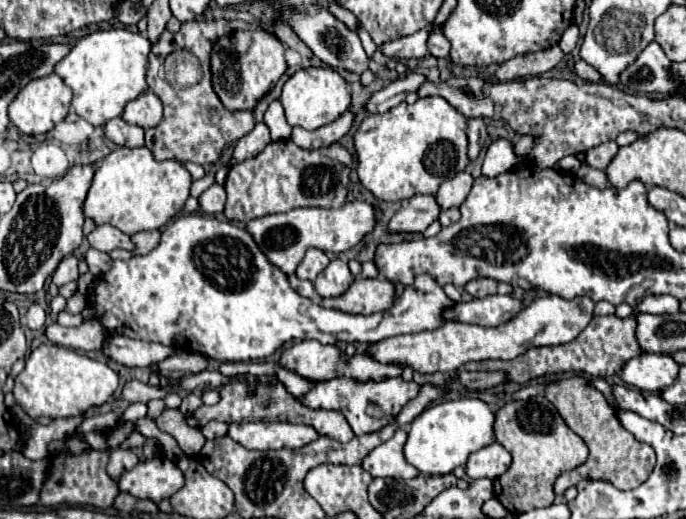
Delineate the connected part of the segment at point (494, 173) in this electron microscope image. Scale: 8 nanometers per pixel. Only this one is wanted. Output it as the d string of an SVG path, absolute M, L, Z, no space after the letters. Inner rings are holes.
M500 139L500 141L494 141L492 145L488 145L488 151L486 151L486 159L482 163L482 175L484 177L498 177L506 171L510 171L514 165L516 165L516 155L514 155L514 149L512 149L512 143Z

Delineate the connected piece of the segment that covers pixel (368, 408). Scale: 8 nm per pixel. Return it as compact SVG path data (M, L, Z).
M340 377L340 379L316 383L306 395L300 397L300 403L306 405L308 409L314 409L314 411L316 409L340 411L346 417L346 421L350 423L352 431L356 435L364 435L364 433L372 433L372 431L388 425L392 421L392 417L396 417L396 413L412 397L416 397L418 389L420 389L420 385L416 385L414 381L404 381L402 377L384 379L384 381L378 381L378 383L356 383L352 379Z

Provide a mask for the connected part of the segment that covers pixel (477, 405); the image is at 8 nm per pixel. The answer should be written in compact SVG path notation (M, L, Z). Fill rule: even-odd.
M458 399L458 401L436 403L424 409L410 423L408 441L404 445L404 457L424 475L452 473L456 467L466 465L470 453L494 441L492 425L494 425L494 413L480 399Z

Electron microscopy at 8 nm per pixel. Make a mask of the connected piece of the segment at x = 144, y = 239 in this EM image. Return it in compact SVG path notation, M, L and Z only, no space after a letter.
M138 231L132 235L134 251L140 255L146 255L160 243L160 231Z

